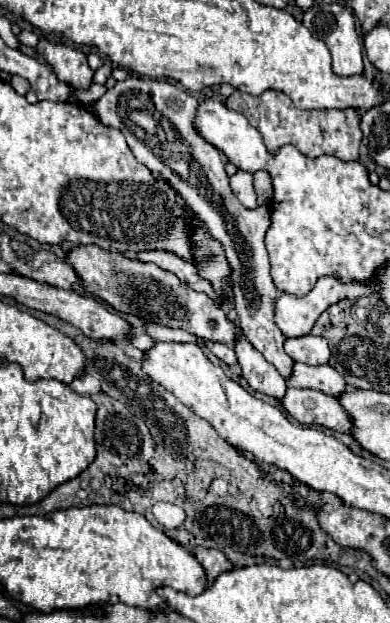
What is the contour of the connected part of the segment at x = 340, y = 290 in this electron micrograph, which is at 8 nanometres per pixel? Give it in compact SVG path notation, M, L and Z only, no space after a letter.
M321 276L321 280L317 280L317 284L313 286L311 292L307 292L305 296L297 298L291 294L283 294L277 298L277 306L275 306L275 324L279 326L279 330L283 332L285 338L297 338L297 336L307 336L315 324L315 320L331 306L337 304L343 298L355 300L359 296L369 296L373 292L373 284L357 284L357 282L341 282L335 276Z

